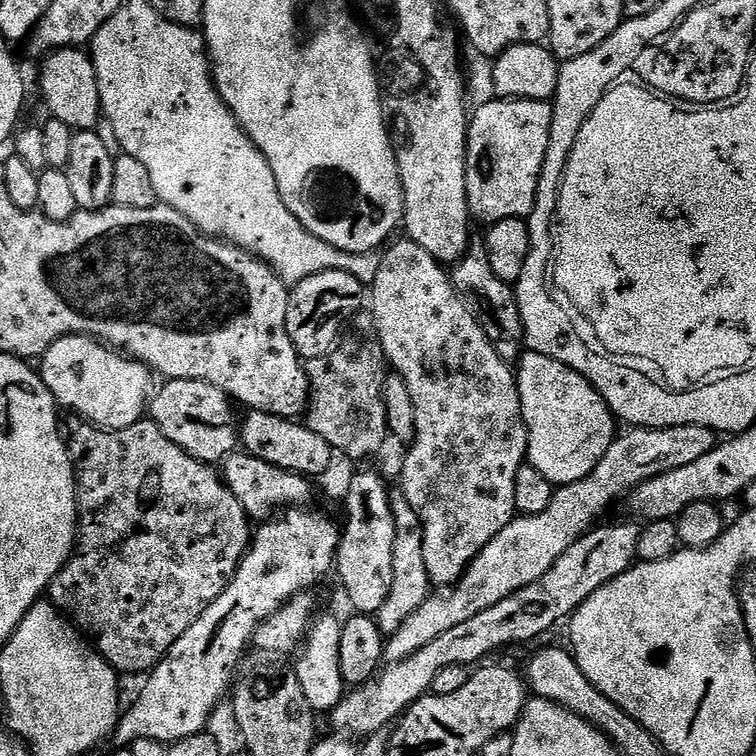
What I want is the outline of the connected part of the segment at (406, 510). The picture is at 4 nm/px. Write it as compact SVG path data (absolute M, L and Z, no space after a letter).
M396 490L391 493L392 513L394 514L394 526L396 527L396 537L394 538L394 582L390 585L390 594L386 597L382 610L374 613L376 625L382 630L385 638L394 635L398 630L402 630L402 622L422 606L433 591L434 585L430 574L426 570L426 554L422 551L424 541L424 531L422 522L410 506L410 502L404 497L403 491Z

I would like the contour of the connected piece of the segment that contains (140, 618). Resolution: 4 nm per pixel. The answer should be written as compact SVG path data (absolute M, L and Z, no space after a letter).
M150 418L134 422L134 426L126 426L122 430L109 432L107 428L80 426L67 441L68 456L72 460L72 468L76 472L76 503L78 505L78 527L76 529L76 549L72 551L64 569L56 575L47 590L47 599L51 600L59 612L63 612L77 629L90 641L93 648L104 657L107 664L112 665L117 673L141 672L147 674L164 659L164 655L202 618L202 614L230 586L242 558L248 552L254 535L250 517L242 510L242 502L234 498L234 494L224 485L223 475L213 465L204 464L194 459L186 450L174 446L166 434Z

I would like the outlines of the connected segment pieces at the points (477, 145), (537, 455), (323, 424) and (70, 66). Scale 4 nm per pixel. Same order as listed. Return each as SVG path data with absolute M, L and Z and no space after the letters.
M491 98L468 121L468 210L491 226L506 218L531 217L552 141L553 105L547 100Z
M535 354L521 355L519 364L520 369L517 367L514 375L520 391L522 414L528 427L527 463L532 464L538 470L538 474L542 474L554 486L573 484L586 478L586 474L590 474L590 470L594 470L594 466L602 462L602 454L610 450L612 441L618 435L616 417L608 408L608 404L600 397L600 391L570 366L549 356Z
M361 311L355 317L354 324L369 336L357 352L333 350L307 361L310 399L306 423L314 434L326 438L328 445L339 455L341 452L352 460L364 460L390 440L384 405L386 361L379 340L372 338L376 335L376 320L371 311Z
M59 48L43 57L40 68L40 92L44 95L47 115L58 122L66 122L74 130L92 130L102 119L98 78L94 74L92 58L78 48Z

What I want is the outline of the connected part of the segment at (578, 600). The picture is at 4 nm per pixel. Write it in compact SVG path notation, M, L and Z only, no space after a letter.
M639 523L600 527L593 527L592 531L578 538L578 542L574 542L574 546L570 546L570 550L566 550L566 554L562 554L562 558L558 558L558 562L554 562L554 566L550 566L538 582L522 586L522 590L510 594L510 598L502 598L502 602L494 602L494 606L482 610L482 614L474 614L474 618L453 626L446 630L446 634L438 634L438 638L434 638L434 642L426 642L422 650L381 667L376 679L353 687L330 713L332 724L336 727L333 729L348 738L367 738L383 732L393 722L399 721L415 700L431 693L438 670L446 670L446 666L468 668L479 665L499 648L536 640L555 624L563 620L565 623L573 612L579 610L582 602L590 598L590 594L628 571L636 560Z

